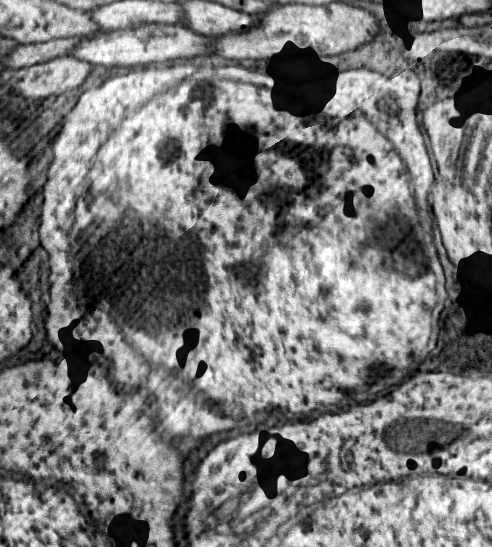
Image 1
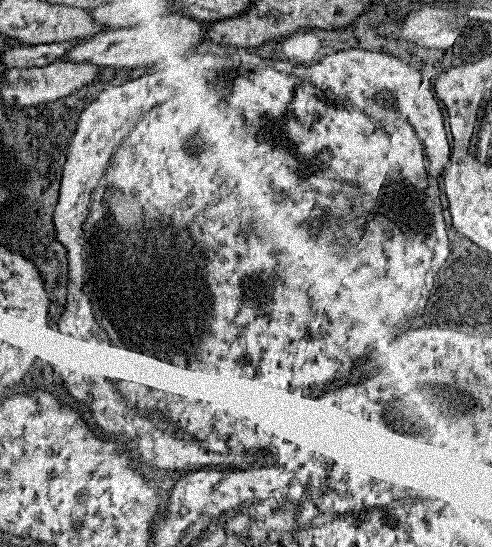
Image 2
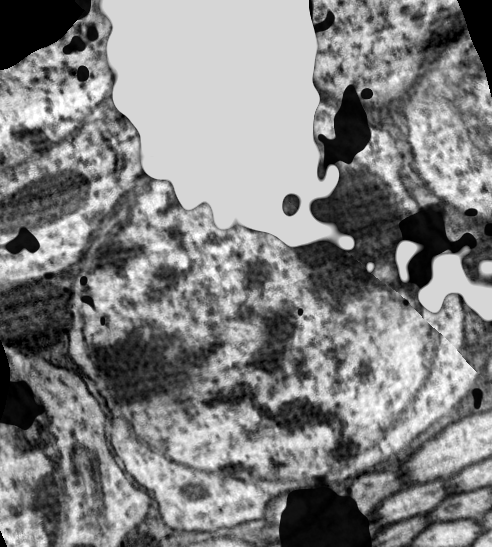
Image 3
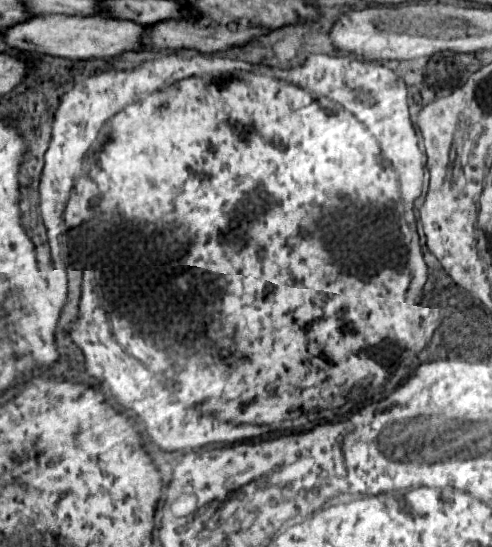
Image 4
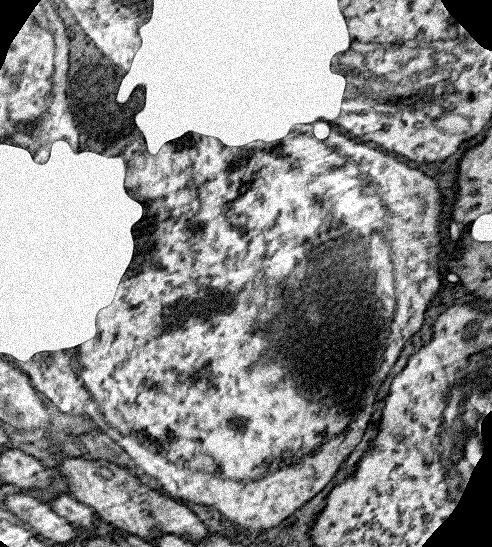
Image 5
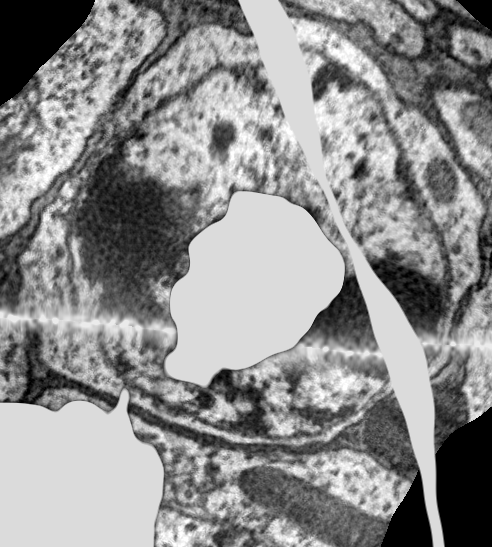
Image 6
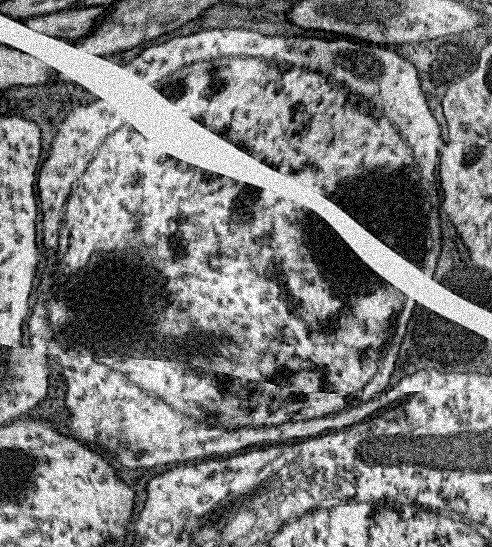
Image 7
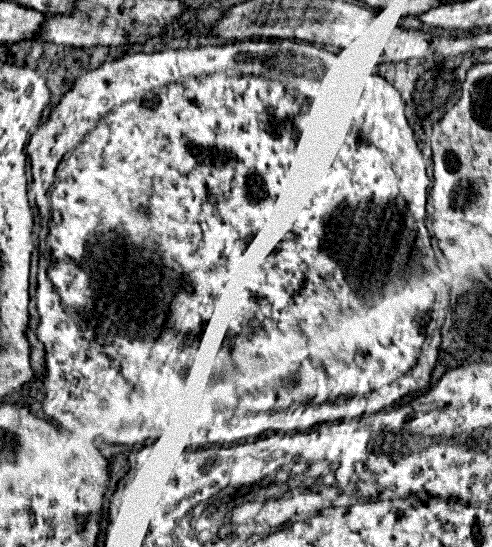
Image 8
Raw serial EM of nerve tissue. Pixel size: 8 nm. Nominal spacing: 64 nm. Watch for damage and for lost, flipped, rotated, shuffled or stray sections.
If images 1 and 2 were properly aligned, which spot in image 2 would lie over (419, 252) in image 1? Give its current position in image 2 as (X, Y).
(425, 220)

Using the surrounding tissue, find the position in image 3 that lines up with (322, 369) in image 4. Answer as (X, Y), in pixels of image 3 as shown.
(170, 222)

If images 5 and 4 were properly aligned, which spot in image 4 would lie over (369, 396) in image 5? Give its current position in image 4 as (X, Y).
(59, 250)

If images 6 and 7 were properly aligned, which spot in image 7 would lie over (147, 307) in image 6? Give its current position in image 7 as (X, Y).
(180, 342)

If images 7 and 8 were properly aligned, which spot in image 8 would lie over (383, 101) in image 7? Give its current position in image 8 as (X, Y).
(373, 127)

